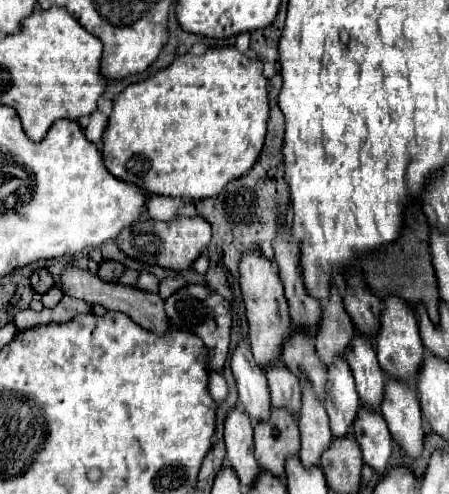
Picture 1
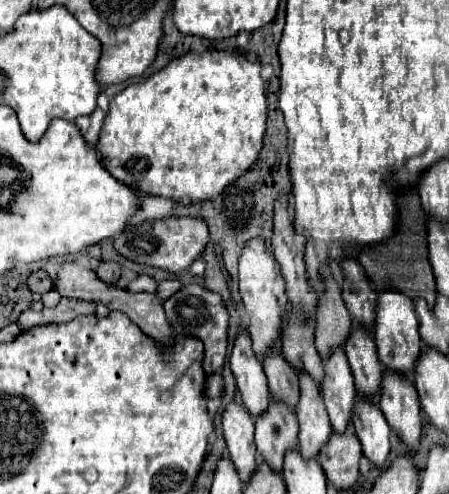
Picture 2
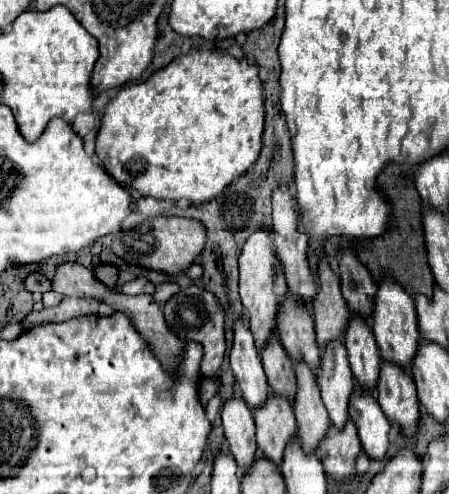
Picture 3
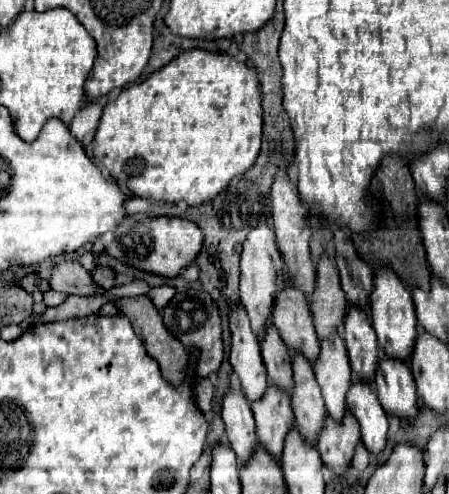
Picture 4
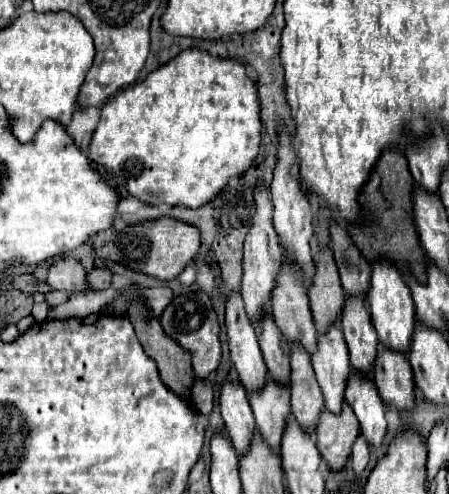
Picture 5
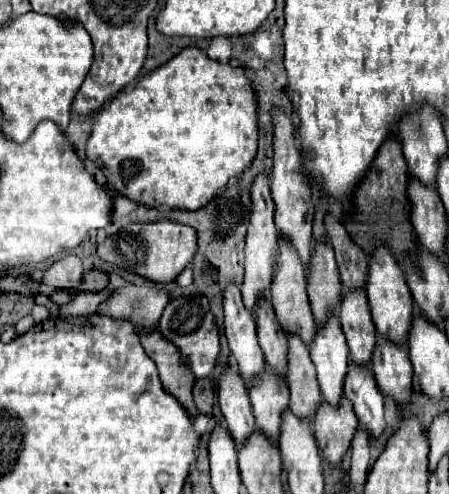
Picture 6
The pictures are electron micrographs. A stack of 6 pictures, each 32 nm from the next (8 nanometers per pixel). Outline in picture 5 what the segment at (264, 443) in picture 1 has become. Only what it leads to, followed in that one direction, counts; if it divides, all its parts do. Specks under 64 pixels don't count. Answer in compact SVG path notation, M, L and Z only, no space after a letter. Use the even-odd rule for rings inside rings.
M270 380L262 388L262 392L250 398L250 406L254 410L256 428L260 438L274 450L280 450L282 436L286 432L290 410L290 390L280 388L280 384L272 384Z

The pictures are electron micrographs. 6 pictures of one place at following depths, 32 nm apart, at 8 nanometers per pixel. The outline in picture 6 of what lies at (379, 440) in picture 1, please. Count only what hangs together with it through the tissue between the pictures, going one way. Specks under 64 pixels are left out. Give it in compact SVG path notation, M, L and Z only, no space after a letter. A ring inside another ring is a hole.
M350 364L344 382L344 396L352 402L360 426L368 438L378 440L386 428L384 422L384 398L370 368L356 368Z

